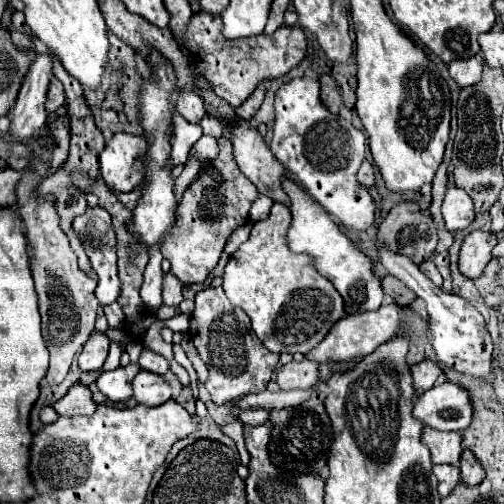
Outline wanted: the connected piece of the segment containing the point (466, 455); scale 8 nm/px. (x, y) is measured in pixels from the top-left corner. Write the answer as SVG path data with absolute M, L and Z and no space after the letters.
M465 449L461 455L461 479L469 485L479 485L483 481L485 473L483 467L479 465L479 461L475 459L471 449Z

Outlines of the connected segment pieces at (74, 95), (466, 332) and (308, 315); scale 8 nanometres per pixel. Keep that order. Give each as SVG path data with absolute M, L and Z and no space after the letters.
M59 59L53 61L53 75L63 83L65 87L65 95L67 95L67 105L69 105L69 113L71 113L71 149L69 149L69 161L67 161L67 169L79 169L79 171L85 171L87 175L95 177L99 173L99 153L103 151L105 147L105 139L101 135L101 131L97 129L95 125L95 119L93 119L93 113L83 97L83 85L71 77Z
M377 245L377 253L379 253L379 261L387 269L387 273L399 277L405 285L411 285L411 291L415 291L417 297L421 297L427 303L429 341L437 353L439 363L453 367L461 373L485 377L489 373L493 345L491 345L491 335L487 331L483 315L477 309L473 309L473 305L467 305L467 301L463 301L463 297L445 293L441 287L433 285L427 277L423 277L419 267L409 257L401 255L401 253L393 253L385 245Z
M273 203L269 217L257 221L251 229L251 237L231 255L223 273L223 289L229 301L235 307L241 307L251 317L251 327L267 349L291 355L299 351L305 355L315 345L319 345L319 341L329 333L329 329L345 315L345 305L343 297L333 287L333 283L315 271L307 255L297 255L287 249L285 233L289 225L291 225L291 213L287 205Z

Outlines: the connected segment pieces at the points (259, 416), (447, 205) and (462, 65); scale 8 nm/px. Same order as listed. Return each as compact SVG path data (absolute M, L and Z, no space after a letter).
M257 409L257 411L247 411L243 413L243 417L239 417L243 423L249 423L249 425L261 425L269 419L271 413L267 413L265 409Z
M449 187L447 189L447 195L443 199L441 211L443 211L443 219L445 219L447 231L461 231L475 219L473 201L459 187Z
M481 53L469 57L469 59L455 59L449 63L449 73L457 81L459 87L469 87L481 81L483 73L483 57Z

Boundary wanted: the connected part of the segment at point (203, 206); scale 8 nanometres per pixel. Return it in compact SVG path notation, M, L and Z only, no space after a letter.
M227 137L219 139L219 155L213 165L223 175L223 183L215 183L209 175L201 173L197 181L189 185L177 207L177 221L171 229L171 235L167 237L167 241L163 241L161 247L163 257L171 263L171 273L185 285L203 283L209 277L223 253L227 237L237 227L245 225L251 203L259 197L255 185L243 173L239 173L233 157L233 145Z

